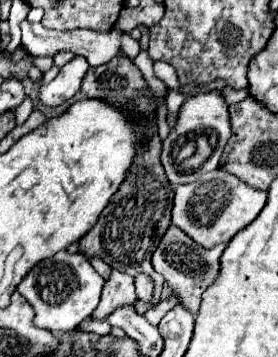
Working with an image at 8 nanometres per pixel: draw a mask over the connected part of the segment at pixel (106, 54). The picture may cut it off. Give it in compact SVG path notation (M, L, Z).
M23 22L23 48L31 56L55 56L59 52L73 52L73 54L83 54L91 66L99 66L109 62L117 50L119 50L119 36L121 30L113 28L109 32L93 32L93 30L69 30L69 32L59 32L59 30L47 30L41 24L31 26L29 22Z

